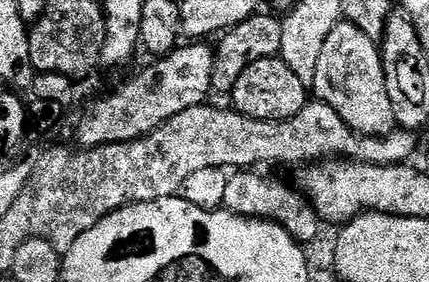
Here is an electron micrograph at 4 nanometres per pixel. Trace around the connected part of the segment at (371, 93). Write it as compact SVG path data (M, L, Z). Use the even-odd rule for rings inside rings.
M340 20L329 32L321 60L317 60L317 76L313 94L324 102L350 130L365 138L383 138L397 129L393 116L393 103L385 88L383 56L376 39L365 36L352 22Z

